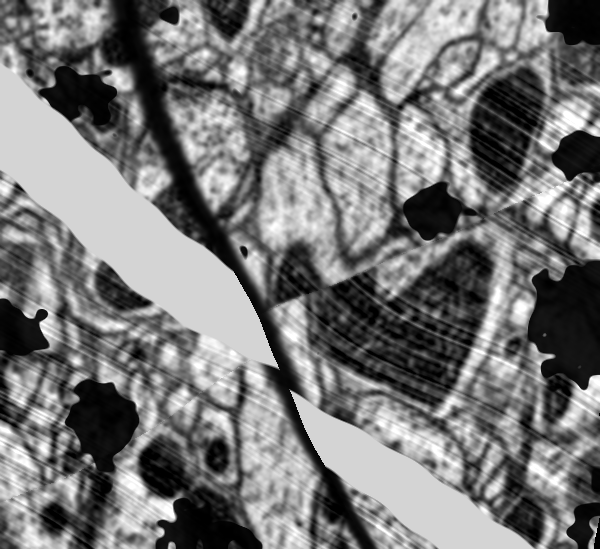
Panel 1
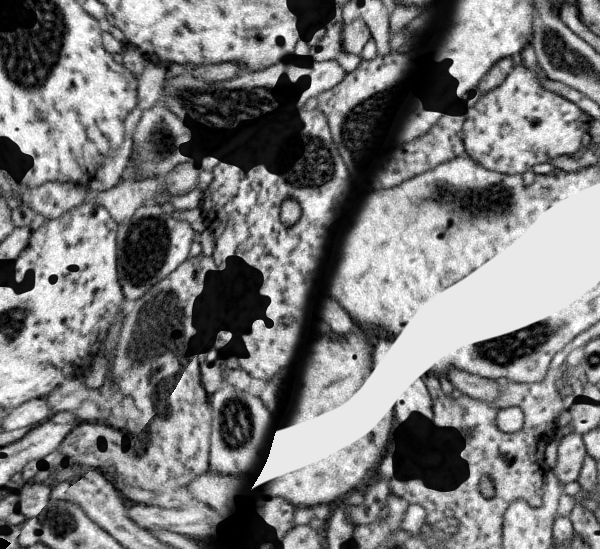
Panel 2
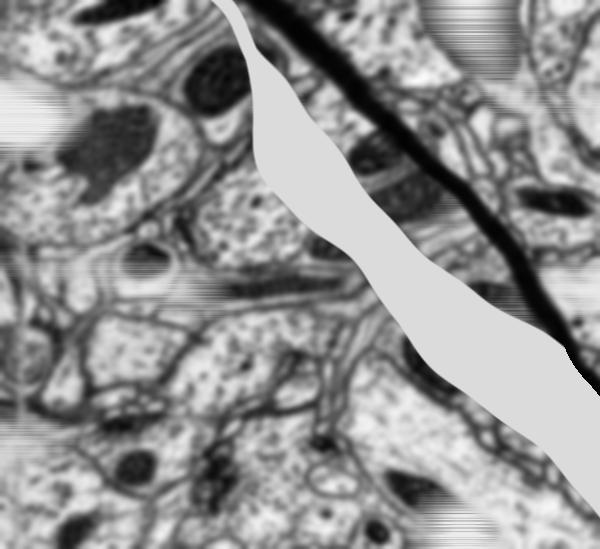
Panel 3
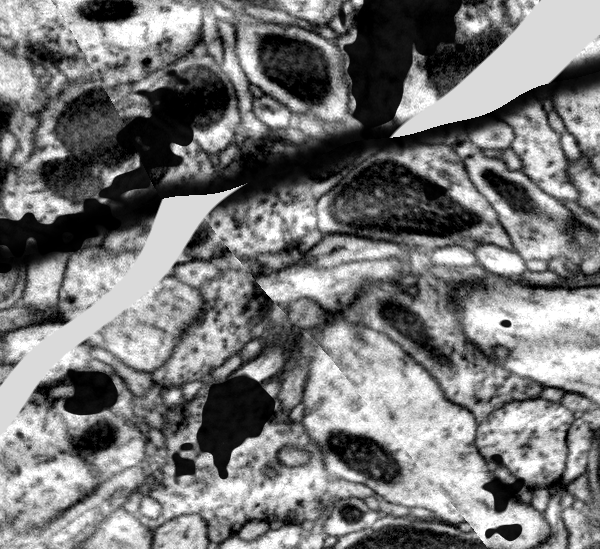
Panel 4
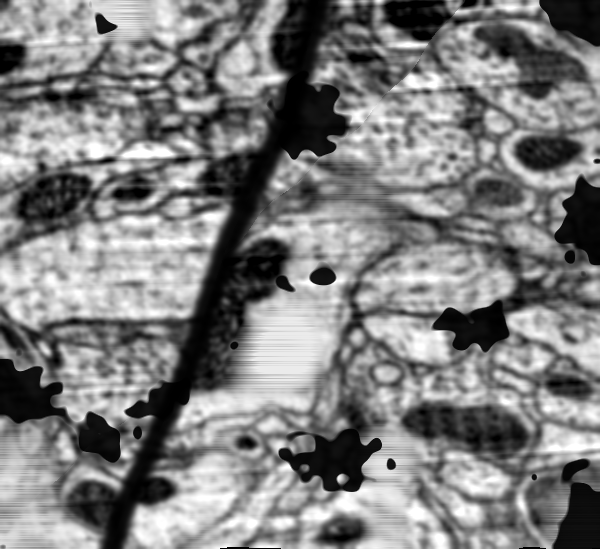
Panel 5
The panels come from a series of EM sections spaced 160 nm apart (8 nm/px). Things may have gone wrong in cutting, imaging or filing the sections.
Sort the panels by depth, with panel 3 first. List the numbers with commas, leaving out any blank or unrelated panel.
3, 4, 2, 5, 1

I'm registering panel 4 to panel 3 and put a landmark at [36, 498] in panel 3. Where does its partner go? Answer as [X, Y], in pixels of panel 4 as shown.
[26, 446]

